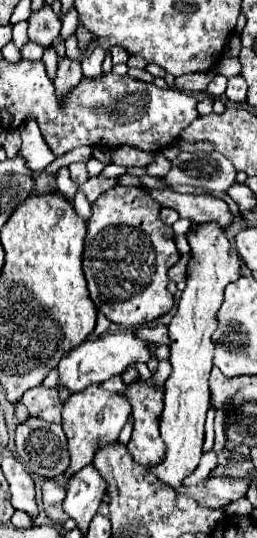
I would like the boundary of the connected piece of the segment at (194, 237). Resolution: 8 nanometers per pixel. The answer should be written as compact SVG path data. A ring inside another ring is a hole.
M195 225L187 233L193 261L189 263L187 287L181 295L177 315L169 325L169 363L171 375L165 383L165 409L161 415L161 437L167 453L161 465L149 469L171 487L181 487L183 479L191 475L201 459L203 425L209 409L209 373L213 367L213 333L217 329L217 311L223 303L225 285L241 277L241 261L235 247L227 241L217 225Z

